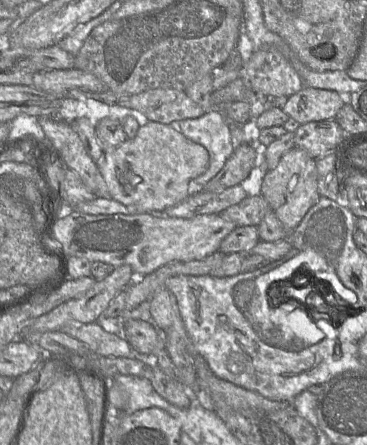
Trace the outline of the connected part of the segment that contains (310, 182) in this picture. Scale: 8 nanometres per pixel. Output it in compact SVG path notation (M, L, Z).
M295 146L281 157L274 169L268 170L263 179L261 195L268 202L287 233L292 232L309 209L319 201L316 161L305 150Z

